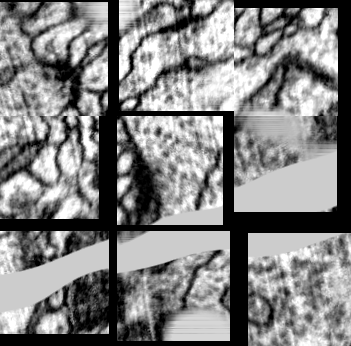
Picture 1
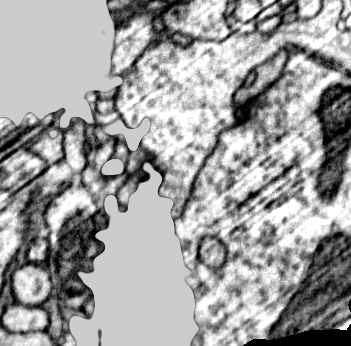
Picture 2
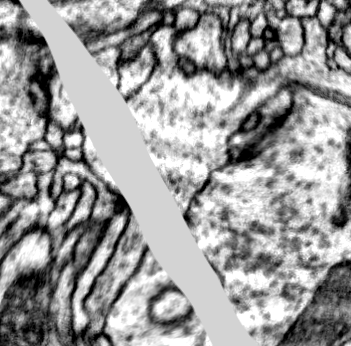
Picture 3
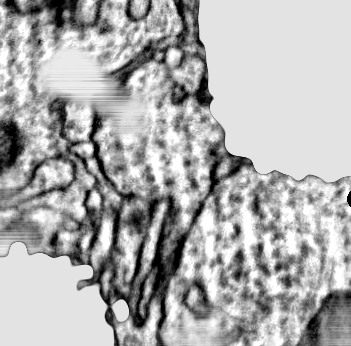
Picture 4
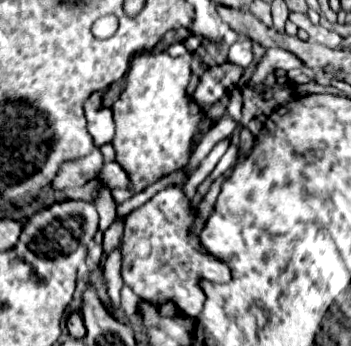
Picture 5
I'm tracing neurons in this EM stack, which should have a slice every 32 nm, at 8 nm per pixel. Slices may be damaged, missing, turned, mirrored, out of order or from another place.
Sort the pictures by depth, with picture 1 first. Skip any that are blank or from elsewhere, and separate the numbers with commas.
1, 2, 3, 4, 5

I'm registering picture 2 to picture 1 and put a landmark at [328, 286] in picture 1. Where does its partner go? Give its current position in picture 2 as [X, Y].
[283, 222]

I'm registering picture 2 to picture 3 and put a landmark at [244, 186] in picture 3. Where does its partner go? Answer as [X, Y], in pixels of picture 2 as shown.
[247, 150]

